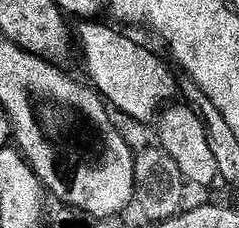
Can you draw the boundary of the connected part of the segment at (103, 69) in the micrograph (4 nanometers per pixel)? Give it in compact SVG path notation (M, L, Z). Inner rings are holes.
M85 19L75 29L76 40L77 37L81 40L81 53L85 56L85 69L89 72L92 88L118 114L126 113L137 121L152 122L176 98L173 97L176 93L178 96L179 85L177 89L172 71L151 50L136 45L127 34L99 22L97 19Z

